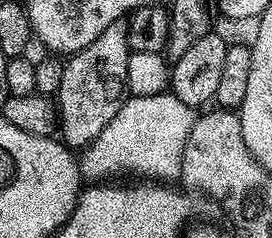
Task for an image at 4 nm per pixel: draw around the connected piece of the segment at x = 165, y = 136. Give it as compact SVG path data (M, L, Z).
M135 95L126 98L119 113L107 121L107 129L95 137L88 147L80 152L81 173L89 181L113 181L116 175L138 175L141 181L173 181L178 178L183 165L183 149L193 128L194 108L183 105L179 97L164 95Z

